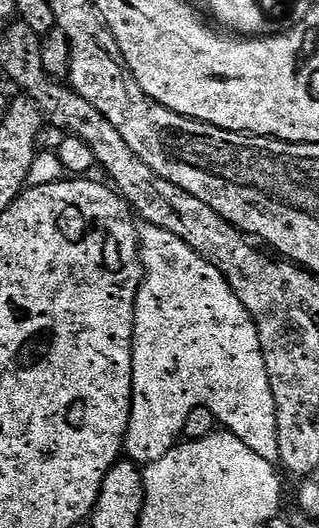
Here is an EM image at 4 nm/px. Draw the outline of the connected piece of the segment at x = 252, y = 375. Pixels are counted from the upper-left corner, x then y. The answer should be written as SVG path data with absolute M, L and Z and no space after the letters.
M145 222L138 224L138 253L142 259L142 285L134 307L134 349L132 350L132 390L134 393L132 394L130 421L126 431L125 455L138 466L147 466L156 462L157 459L163 458L183 439L182 431L188 414L192 414L192 410L197 408L207 408L212 410L215 421L225 431L235 435L244 442L245 446L254 450L256 454L260 454L262 458L266 458L268 462L277 465L280 450L276 442L276 406L272 398L272 386L268 382L268 370L264 366L264 354L260 346L258 331L244 302L240 302L240 298L236 298L232 286L228 286L224 274L220 274L220 270L216 270L216 266L212 266L204 258L200 258L200 254L196 254L196 250L192 250L183 240L176 238L176 234L172 234L168 230L160 230L160 226L152 226Z

